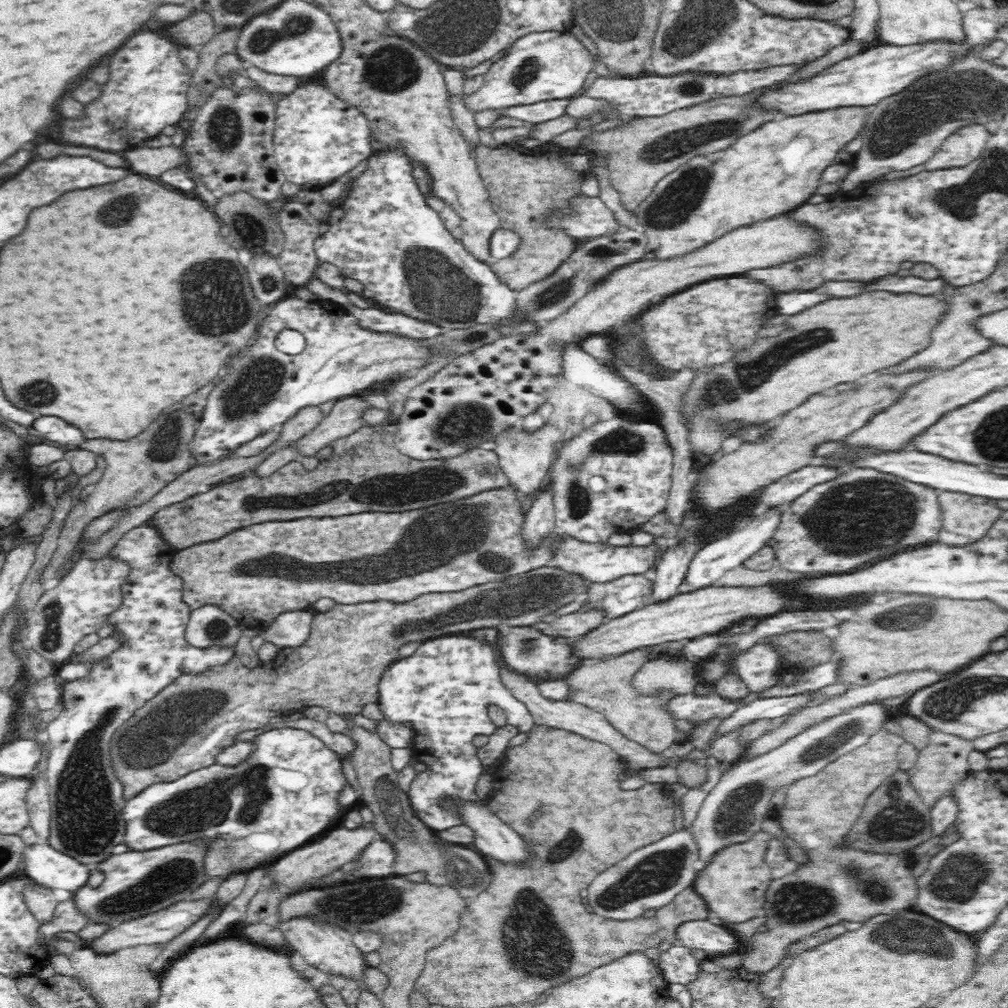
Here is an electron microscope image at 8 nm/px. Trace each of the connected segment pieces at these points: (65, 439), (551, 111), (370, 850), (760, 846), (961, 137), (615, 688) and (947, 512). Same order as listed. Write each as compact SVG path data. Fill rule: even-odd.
M42 416L34 422L33 427L46 440L56 442L60 446L82 446L86 442L86 436L80 428L56 416Z
M564 97L556 100L543 100L536 104L518 105L507 108L505 116L520 119L527 124L554 120L567 114L573 98Z
M374 840L366 850L360 860L360 874L366 876L389 877L393 875L392 864L395 861L394 846L388 840Z
M759 831L752 836L752 839L742 844L732 844L724 850L720 850L714 860L703 867L693 882L692 888L696 892L707 908L710 908L712 912L718 912L718 916L722 920L728 920L728 916L732 916L732 924L738 924L738 922L746 922L754 916L758 916L756 912L760 910L760 904L762 904L762 890L756 888L758 882L752 882L752 886L742 878L748 876L750 870L754 870L758 864L765 862L764 853L767 847L767 840L770 838L770 834L767 832ZM728 906L732 906L732 914L728 914Z
M970 124L946 140L940 150L934 153L932 160L924 163L926 171L947 168L960 168L976 160L985 149L991 133L984 124Z
M643 647L616 658L586 662L572 669L565 680L572 687L572 696L568 700L602 714L628 740L648 747L652 752L662 753L672 744L688 740L691 731L676 729L678 718L668 709L668 702L676 696L674 691L656 689L651 693L642 693L633 686L636 672L640 672L643 664L655 659L652 655L655 651L659 652L655 647Z
M944 492L940 496L940 510L942 510L942 528L938 532L938 542L944 542L948 546L968 546L978 540L983 540L1003 512L998 506L996 498L980 498L980 496L970 496L970 494L958 494L958 492Z

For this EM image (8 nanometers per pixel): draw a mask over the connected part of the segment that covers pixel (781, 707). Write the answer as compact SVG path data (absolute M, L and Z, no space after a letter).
M809 691L794 696L776 696L776 698L758 698L742 708L735 710L730 717L724 718L716 730L716 738L730 729L738 729L741 726L762 718L778 718L790 714L793 710L798 710L806 706L810 700L814 700L820 694L816 691Z

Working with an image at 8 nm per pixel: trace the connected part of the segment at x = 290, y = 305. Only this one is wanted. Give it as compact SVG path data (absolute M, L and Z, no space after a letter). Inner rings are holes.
M289 295L276 302L272 310L266 314L252 344L248 345L242 352L240 360L228 370L228 376L218 384L218 388L210 392L203 418L196 426L195 438L191 445L192 453L198 465L218 463L227 458L229 450L260 437L261 432L266 433L266 430L276 425L281 426L302 408L358 396L361 391L371 390L376 383L400 378L406 371L420 368L428 363L428 359L429 353L421 344L421 340L366 332L355 323L355 318L348 316L331 302L325 303L319 299L305 301L296 295ZM284 328L296 330L304 336L306 346L300 354L298 352L286 354L276 349L274 340Z

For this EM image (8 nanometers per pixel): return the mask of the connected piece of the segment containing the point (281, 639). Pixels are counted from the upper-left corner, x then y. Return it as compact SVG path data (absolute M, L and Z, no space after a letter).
M314 610L284 612L265 628L257 629L266 641L279 647L297 647L310 636Z

